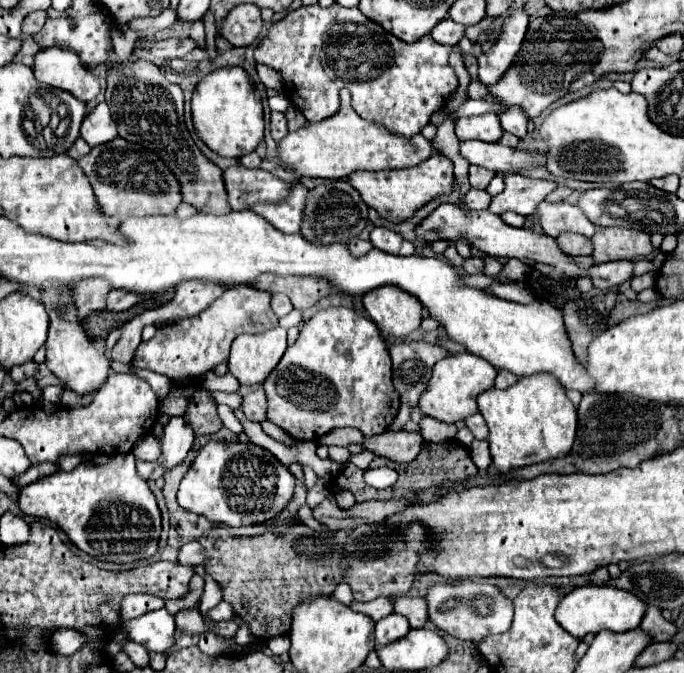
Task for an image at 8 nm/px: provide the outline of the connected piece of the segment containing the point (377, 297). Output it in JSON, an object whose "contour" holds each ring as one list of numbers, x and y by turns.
{"contour":[[373,289,363,297,371,321,393,339,403,339,421,325,421,303,401,289]]}

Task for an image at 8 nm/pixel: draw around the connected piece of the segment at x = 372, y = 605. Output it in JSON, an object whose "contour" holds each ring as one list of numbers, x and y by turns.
{"contour":[[379,597,379,599,373,599,373,601,369,601,369,603,353,601,353,603,351,603,351,609,357,611,357,613,363,613,363,615,369,615,373,621,379,621,379,619,391,615,393,603,391,603,391,599,387,599,387,597]]}

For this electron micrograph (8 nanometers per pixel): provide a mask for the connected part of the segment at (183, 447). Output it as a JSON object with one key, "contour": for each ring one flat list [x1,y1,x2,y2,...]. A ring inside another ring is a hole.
{"contour":[[173,417,165,425,165,435,161,439,161,467,165,473,177,467,187,457,193,439,193,429,185,425,183,417]]}

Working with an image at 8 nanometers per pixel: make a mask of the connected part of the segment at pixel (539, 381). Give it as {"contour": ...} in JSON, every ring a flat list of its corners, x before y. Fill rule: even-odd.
{"contour":[[531,375,509,389,489,389,477,397,479,411,489,427,489,449,499,473,525,465,565,457,577,433,577,409,553,375]]}

